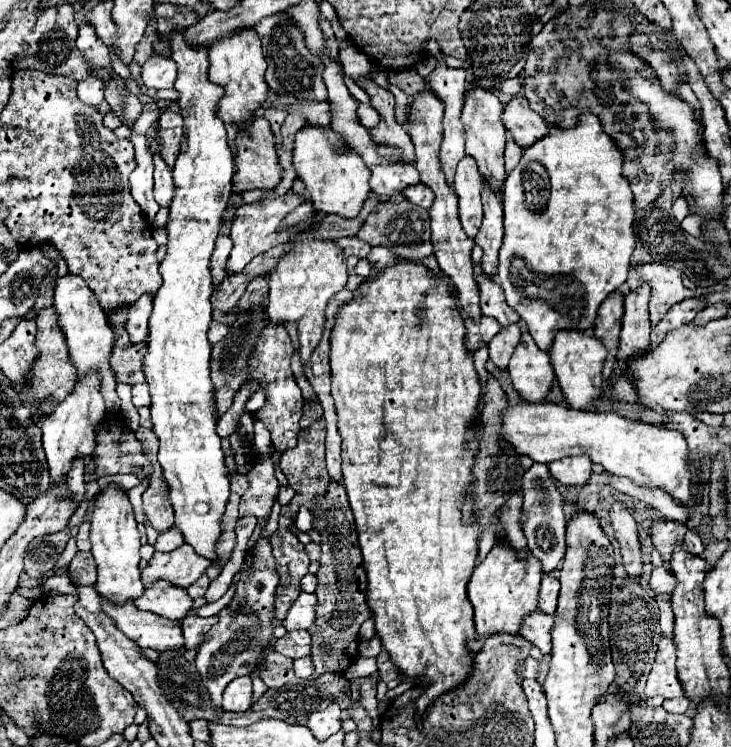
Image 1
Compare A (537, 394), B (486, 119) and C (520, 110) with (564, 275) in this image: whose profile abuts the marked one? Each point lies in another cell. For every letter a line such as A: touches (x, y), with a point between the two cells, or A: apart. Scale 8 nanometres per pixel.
A: touches (536, 343)
B: touches (503, 182)
C: touches (538, 140)

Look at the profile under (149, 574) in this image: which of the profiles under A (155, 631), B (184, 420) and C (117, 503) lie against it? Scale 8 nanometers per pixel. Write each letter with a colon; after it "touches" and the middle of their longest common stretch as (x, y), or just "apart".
A: apart
B: touches (197, 552)
C: touches (141, 580)

